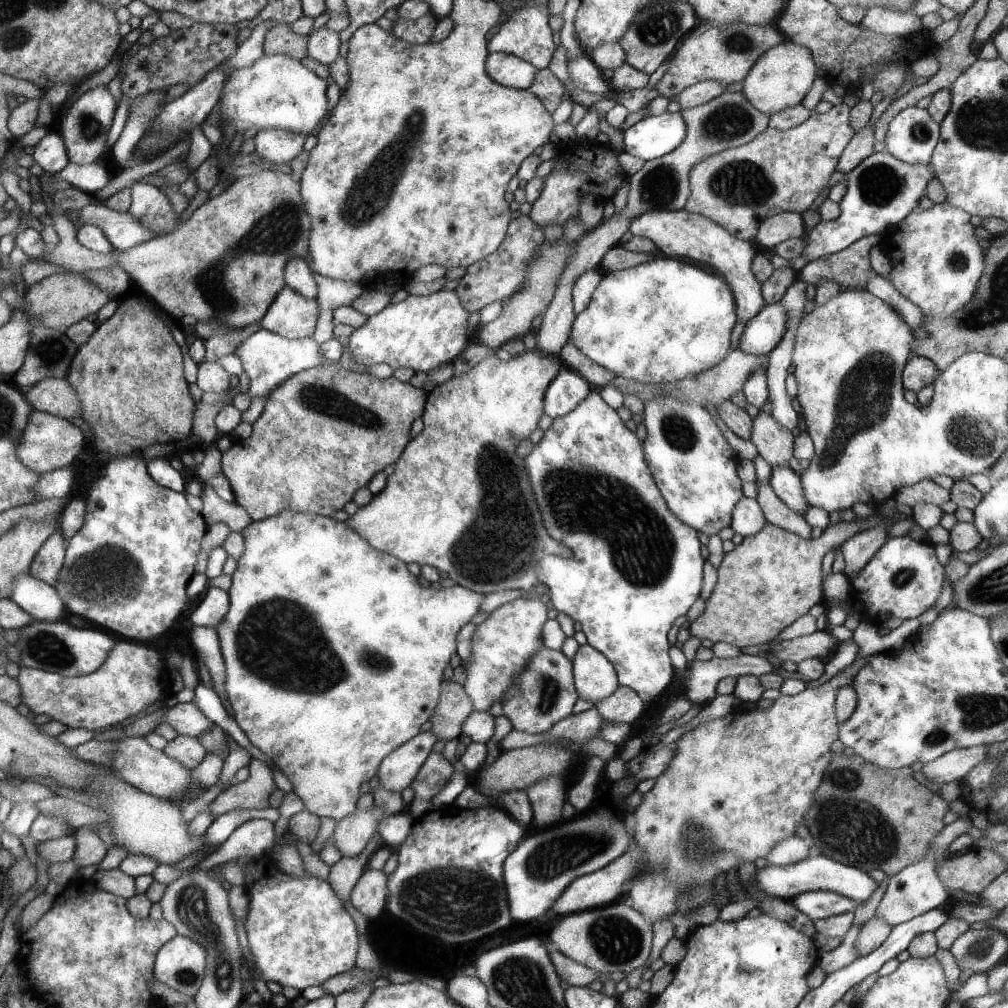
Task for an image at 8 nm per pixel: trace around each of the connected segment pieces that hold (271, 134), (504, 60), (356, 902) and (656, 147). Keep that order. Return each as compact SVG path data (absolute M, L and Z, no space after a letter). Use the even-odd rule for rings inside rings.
M264 129L255 135L255 151L271 163L289 163L302 152L304 135L282 129Z
M490 53L486 65L492 79L515 89L528 89L540 69L512 53Z
M366 868L349 896L354 908L364 914L371 924L387 907L386 882L388 875L383 870Z
M665 113L644 117L623 132L623 151L646 161L668 154L685 137L682 115Z

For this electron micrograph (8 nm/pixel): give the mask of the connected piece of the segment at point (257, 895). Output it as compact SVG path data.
M272 854L257 859L241 856L245 865L243 882L249 892L249 911L245 920L248 946L254 962L256 974L267 982L277 982L282 987L292 986L302 992L308 986L321 985L330 977L342 974L355 967L359 947L359 934L352 916L338 898L327 880L305 872L299 879L285 873L272 859Z

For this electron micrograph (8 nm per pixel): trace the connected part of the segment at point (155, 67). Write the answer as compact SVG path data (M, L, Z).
M194 23L187 29L172 29L169 36L160 37L152 45L142 46L139 52L134 54L130 63L125 67L126 74L122 84L124 94L130 99L141 94L146 94L154 89L168 89L174 84L188 83L190 88L196 86L213 68L226 61L236 51L239 45L236 41L239 30L234 25L210 23Z

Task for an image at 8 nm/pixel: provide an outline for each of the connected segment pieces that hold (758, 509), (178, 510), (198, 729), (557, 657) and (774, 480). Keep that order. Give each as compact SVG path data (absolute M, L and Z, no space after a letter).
M744 497L735 506L734 520L731 522L735 534L743 537L758 534L766 523L763 508L756 499Z
M130 455L126 458L113 460L107 468L106 475L97 480L92 485L92 488L89 488L87 505L88 516L86 516L84 528L74 538L69 540L67 561L55 587L67 602L69 610L87 620L91 626L104 626L106 630L118 632L118 636L122 634L124 638L128 636L128 638L140 640L140 642L148 642L148 640L158 638L162 632L166 632L172 626L172 622L180 616L182 608L189 601L188 596L186 596L186 586L188 586L188 582L190 582L190 578L194 574L194 566L196 566L196 560L198 560L198 552L202 550L203 538L207 534L207 521L199 511L192 510L191 503L188 502L184 491L174 492L174 490L157 483L151 477L148 460L141 455Z
M194 701L177 703L175 706L167 708L164 715L161 716L161 723L164 722L170 724L179 735L187 737L197 737L214 725L205 714L200 712Z
M542 646L536 656L531 658L530 666L518 674L515 682L501 698L504 715L509 718L513 729L535 735L544 734L558 721L573 713L579 691L575 686L574 662L561 650Z
M789 466L772 467L769 483L777 497L799 515L803 516L810 507L801 485L801 478Z

